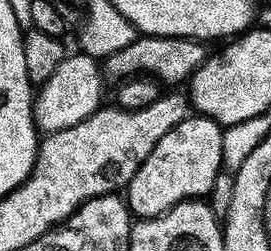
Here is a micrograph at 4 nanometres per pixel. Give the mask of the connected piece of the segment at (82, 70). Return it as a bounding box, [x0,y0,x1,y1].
[33,54,106,133]

